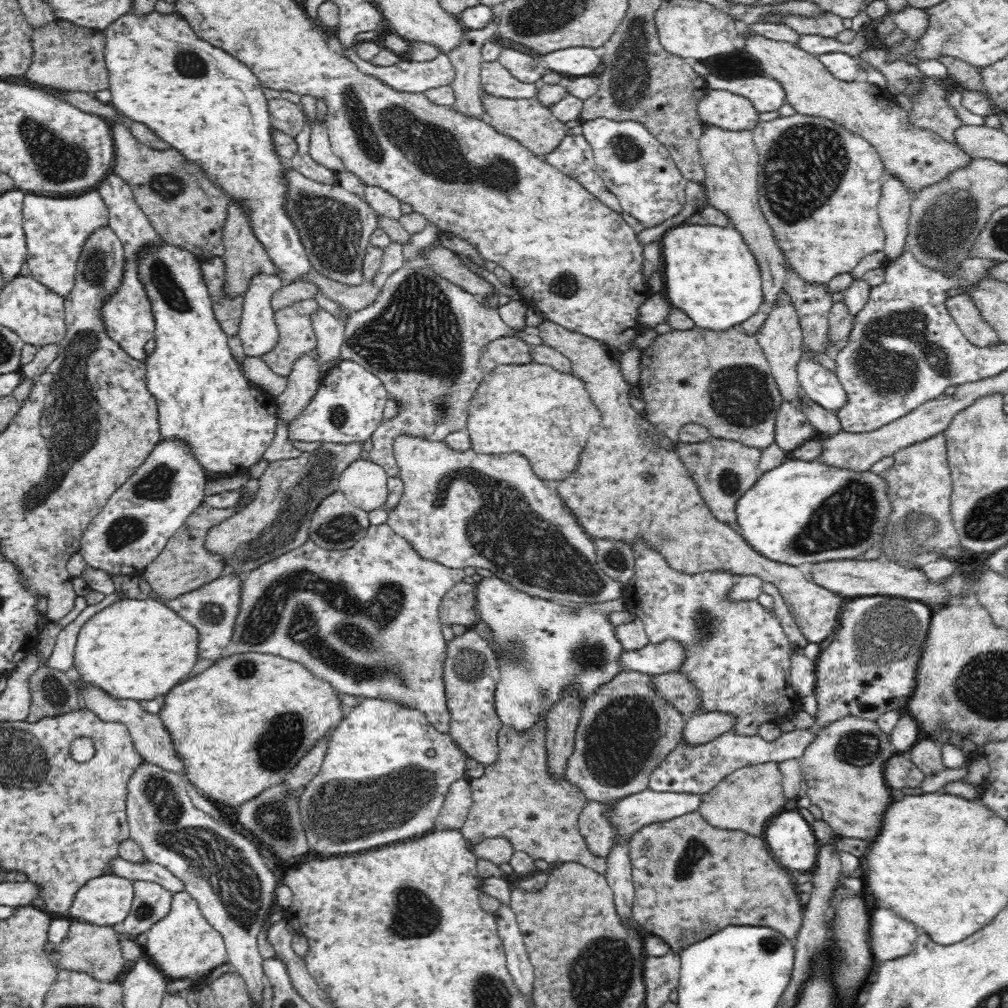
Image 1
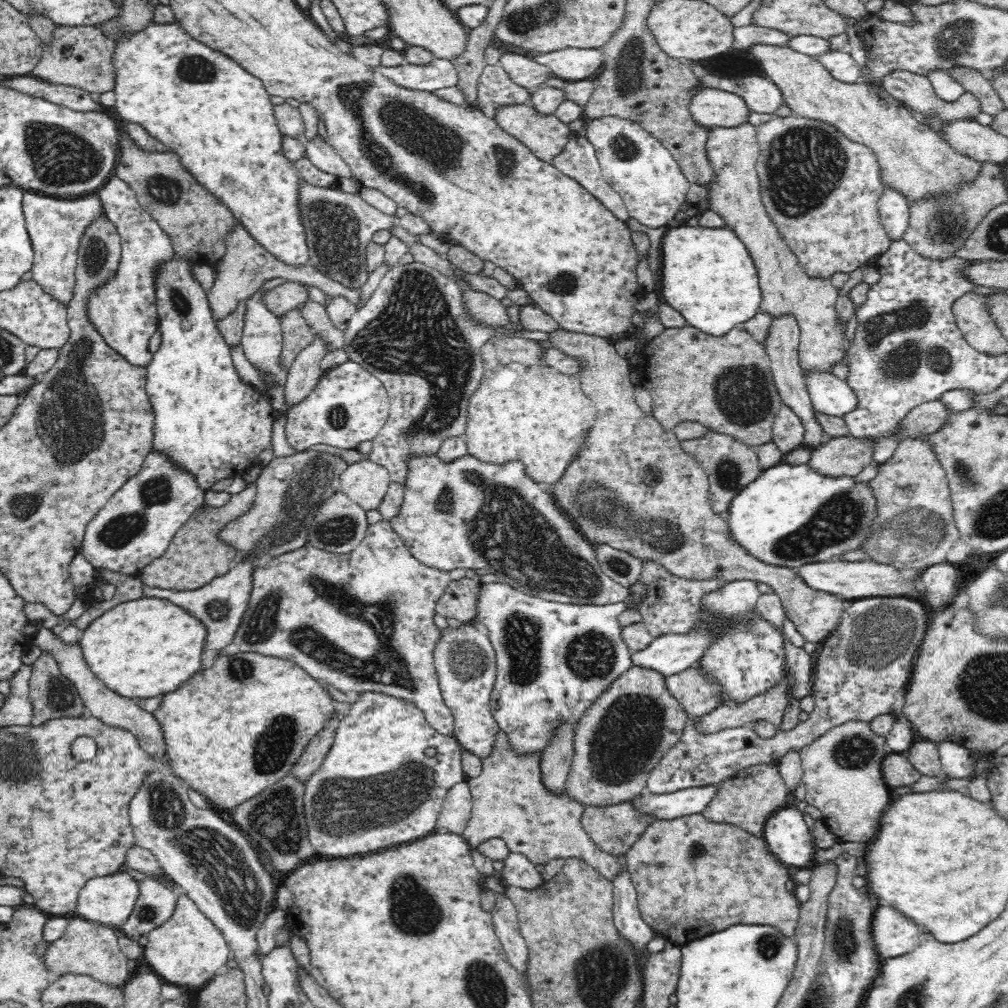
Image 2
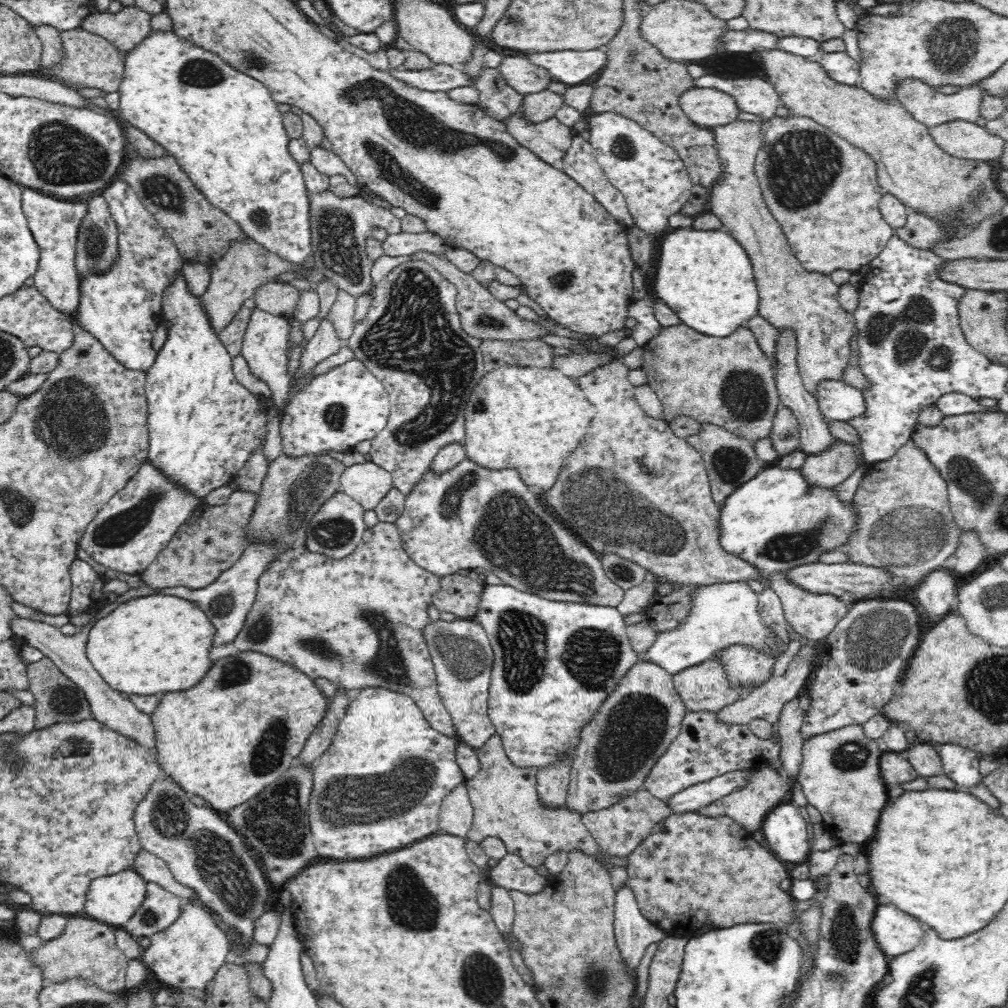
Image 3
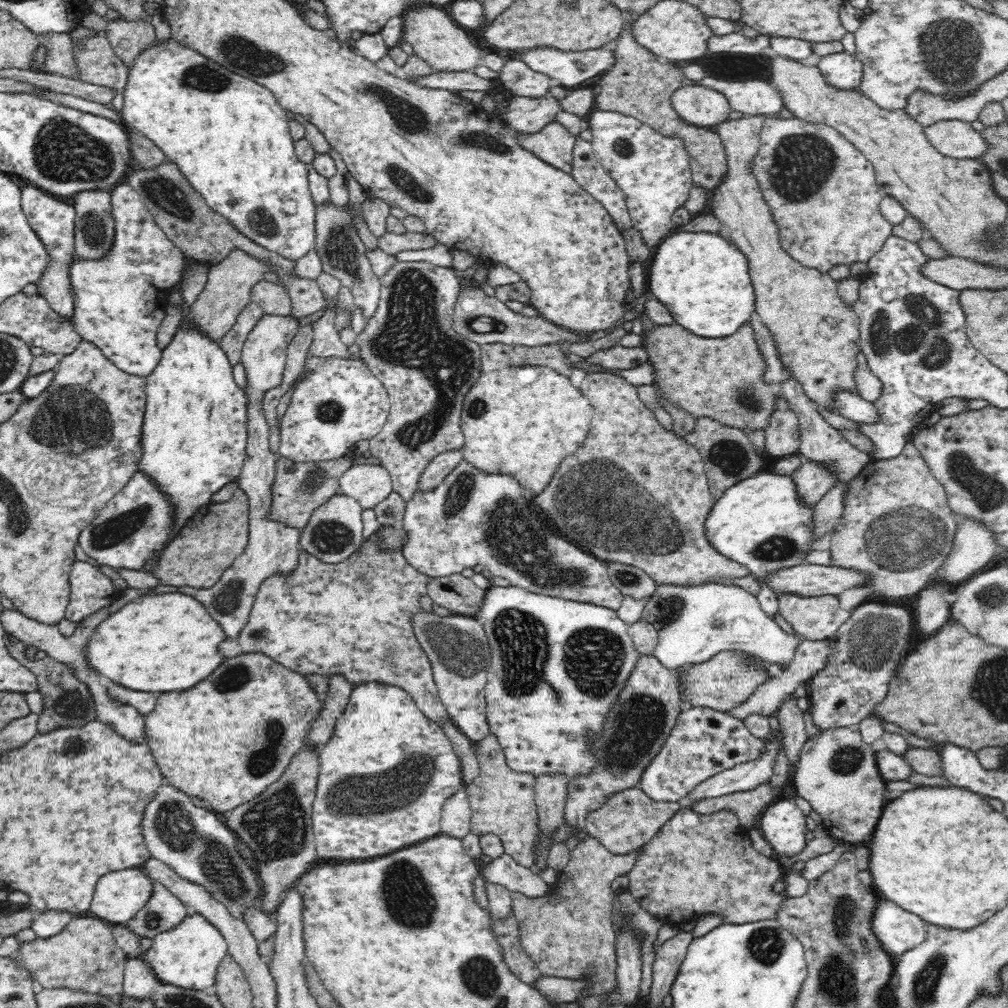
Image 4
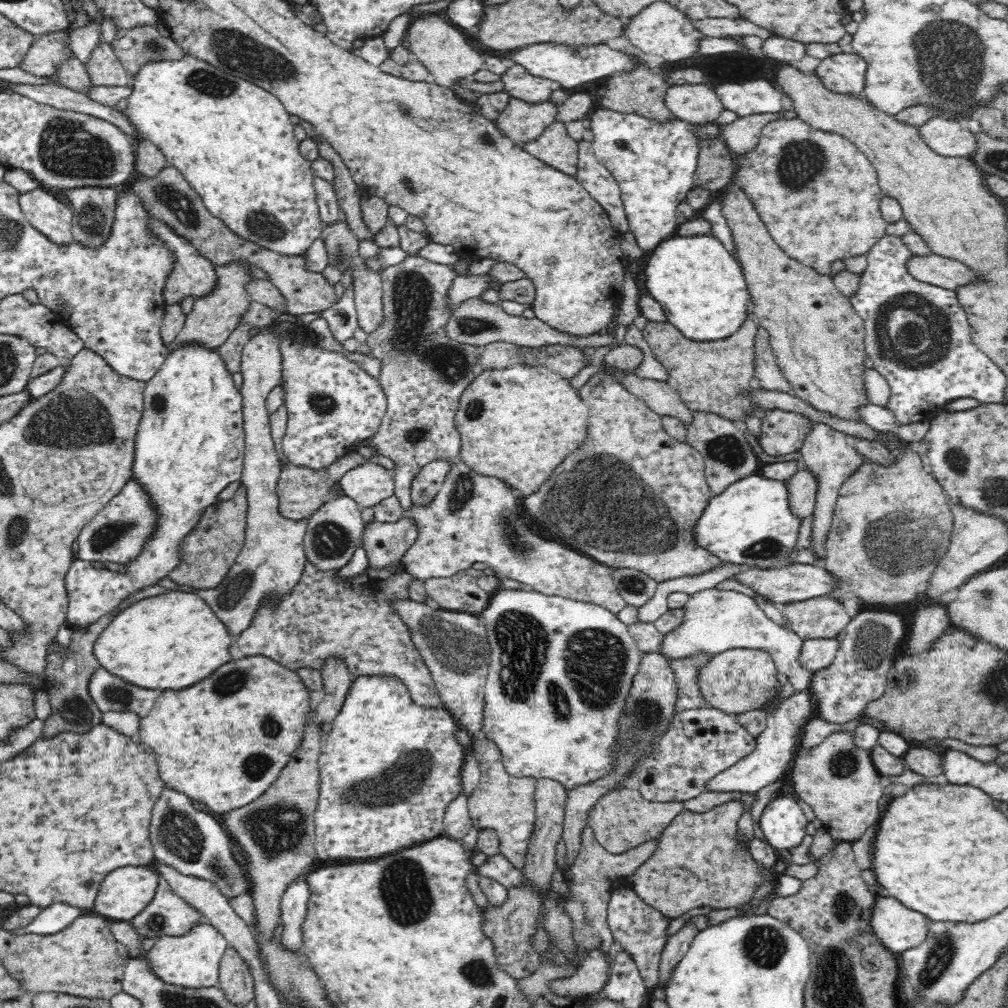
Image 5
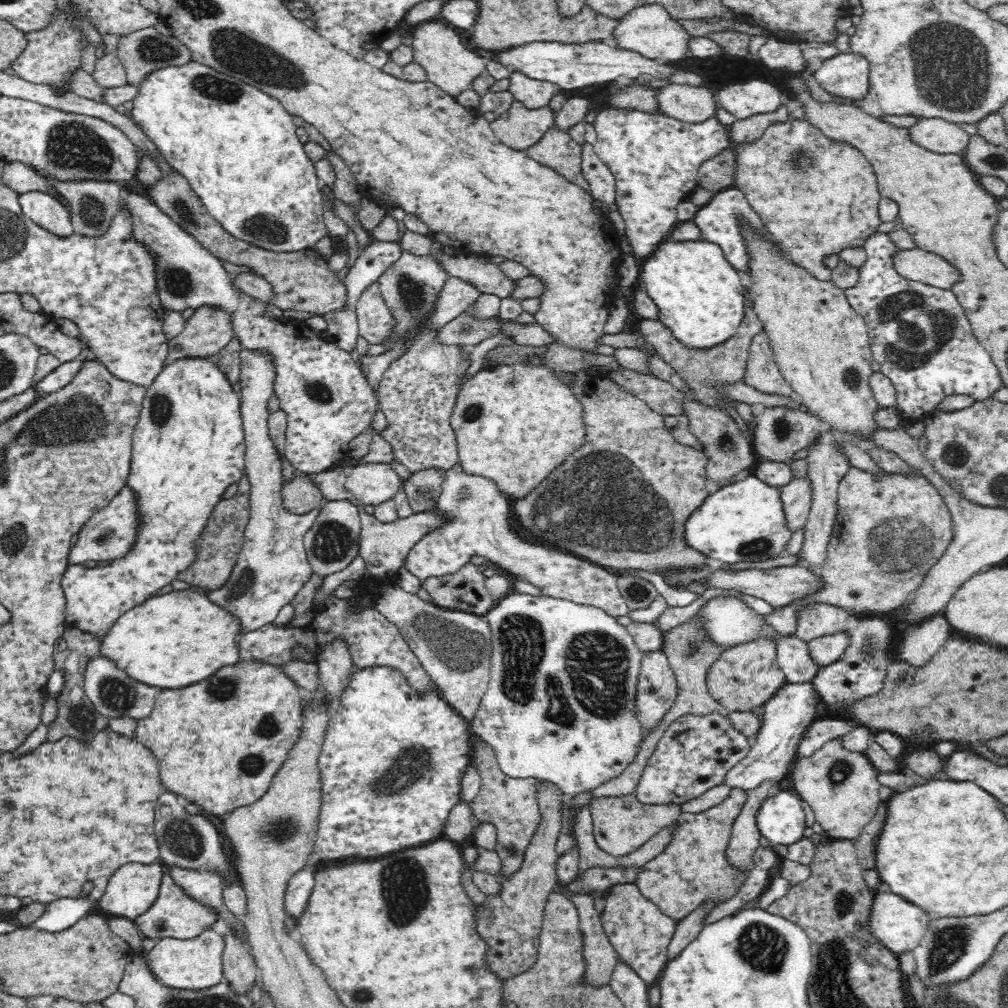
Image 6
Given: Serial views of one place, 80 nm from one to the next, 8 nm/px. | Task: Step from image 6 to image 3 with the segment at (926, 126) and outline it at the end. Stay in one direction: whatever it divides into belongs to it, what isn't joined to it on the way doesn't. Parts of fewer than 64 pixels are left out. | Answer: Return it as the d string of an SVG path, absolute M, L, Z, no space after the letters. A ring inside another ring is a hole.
M965 120L943 122L929 127L928 133L930 133L930 137L934 139L936 145L942 147L942 150L956 158L992 163L1002 154L1002 144L1004 144L1002 138L990 135L985 127L980 127L973 122L966 122Z

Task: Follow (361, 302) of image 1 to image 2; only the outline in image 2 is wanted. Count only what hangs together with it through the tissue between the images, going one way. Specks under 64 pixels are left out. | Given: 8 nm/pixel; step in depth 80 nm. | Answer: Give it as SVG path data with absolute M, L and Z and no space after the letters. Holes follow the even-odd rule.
M236 222L234 232L226 237L225 253L221 259L218 259L213 266L214 282L210 290L206 294L208 305L212 311L214 320L218 322L237 309L240 301L249 299L261 286L270 279L284 277L287 280L297 281L303 285L316 286L332 296L345 296L355 305L360 298L360 288L352 289L332 280L329 276L322 274L316 267L311 264L302 264L294 267L278 260L271 252L263 248L259 242L242 227L242 223Z

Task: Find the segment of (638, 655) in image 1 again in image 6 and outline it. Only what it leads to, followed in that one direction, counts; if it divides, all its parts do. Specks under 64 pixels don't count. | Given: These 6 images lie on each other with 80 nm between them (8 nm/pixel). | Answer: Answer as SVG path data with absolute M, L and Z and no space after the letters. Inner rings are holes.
M714 597L699 610L699 615L705 618L705 630L709 637L720 646L736 646L758 636L770 636L772 627L762 621L762 615L748 608L744 602L733 597ZM795 634L777 640L777 663L788 682L810 682L821 669L810 654L808 643L800 640Z

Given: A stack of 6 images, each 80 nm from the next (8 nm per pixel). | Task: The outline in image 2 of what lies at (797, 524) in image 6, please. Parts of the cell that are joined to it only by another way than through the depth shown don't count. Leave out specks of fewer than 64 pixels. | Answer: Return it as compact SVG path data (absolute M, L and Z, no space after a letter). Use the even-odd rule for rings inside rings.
M848 435L813 450L807 466L824 477L854 477L873 462L872 454L871 444Z

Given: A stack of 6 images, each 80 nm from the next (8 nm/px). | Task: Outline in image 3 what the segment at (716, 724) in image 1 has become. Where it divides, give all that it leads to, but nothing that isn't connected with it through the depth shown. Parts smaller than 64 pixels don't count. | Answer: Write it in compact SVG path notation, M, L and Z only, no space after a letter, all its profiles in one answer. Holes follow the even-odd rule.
M809 641L807 644L800 646L798 652L793 656L785 672L780 676L770 676L766 682L753 687L744 698L733 702L730 706L722 708L717 713L717 717L722 722L731 722L732 724L747 724L752 718L762 718L771 723L776 723L782 713L784 704L790 702L790 699L798 697L800 690L808 675L816 670L819 664L821 651L815 641Z

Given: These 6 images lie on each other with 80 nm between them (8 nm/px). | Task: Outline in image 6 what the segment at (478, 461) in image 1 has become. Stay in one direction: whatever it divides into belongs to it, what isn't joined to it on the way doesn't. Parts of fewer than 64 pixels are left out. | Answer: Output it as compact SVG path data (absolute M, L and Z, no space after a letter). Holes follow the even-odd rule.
M456 464L445 472L438 506L434 509L445 514L449 523L421 538L409 550L404 567L418 579L426 580L455 574L476 554L514 575L514 580L528 580L538 586L546 596L594 606L615 618L629 612L613 572L564 550L522 538L511 522L512 501L491 480L465 474L462 466Z

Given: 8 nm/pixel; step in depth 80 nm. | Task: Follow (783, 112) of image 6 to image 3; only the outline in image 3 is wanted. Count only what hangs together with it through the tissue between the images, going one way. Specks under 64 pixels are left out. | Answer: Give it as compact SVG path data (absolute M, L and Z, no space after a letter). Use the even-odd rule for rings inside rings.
M736 119L728 124L711 127L717 142L717 153L723 164L720 178L710 187L709 209L728 228L728 233L742 245L748 253L752 263L754 281L758 289L759 315L768 321L770 325L782 331L794 331L796 339L796 364L804 388L816 398L820 392L820 386L827 380L843 382L843 374L853 364L850 356L850 342L858 332L855 328L855 316L842 308L839 303L839 285L828 274L810 272L794 256L788 241L781 230L780 224L774 220L770 210L766 208L766 202L762 198L761 186L755 173L755 158L762 148L762 121L746 121Z

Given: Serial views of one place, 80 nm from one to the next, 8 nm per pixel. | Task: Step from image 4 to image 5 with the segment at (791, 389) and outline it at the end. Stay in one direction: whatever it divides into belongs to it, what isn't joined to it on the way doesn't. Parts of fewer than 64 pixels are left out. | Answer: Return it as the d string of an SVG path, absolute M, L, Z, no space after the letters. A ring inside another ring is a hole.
M815 423L812 432L804 440L801 448L801 464L806 470L812 472L816 477L816 503L812 512L812 536L810 536L810 546L808 550L816 559L825 558L826 540L833 523L833 516L836 511L837 497L840 487L855 471L859 470L862 464L866 464L867 459L858 453L846 442L846 434L833 430L832 427L822 423Z

